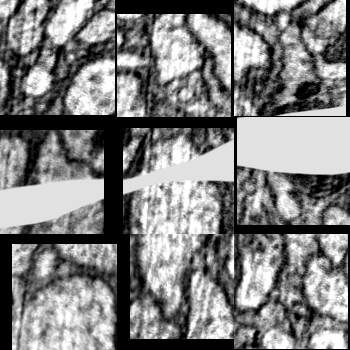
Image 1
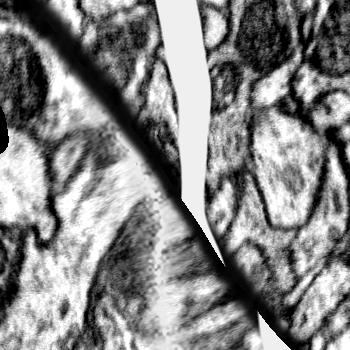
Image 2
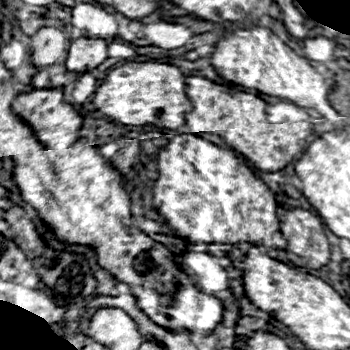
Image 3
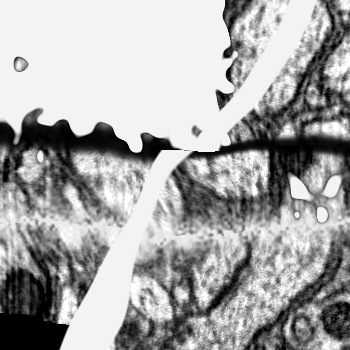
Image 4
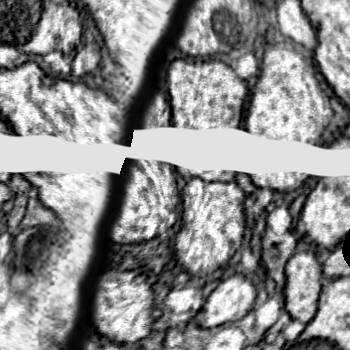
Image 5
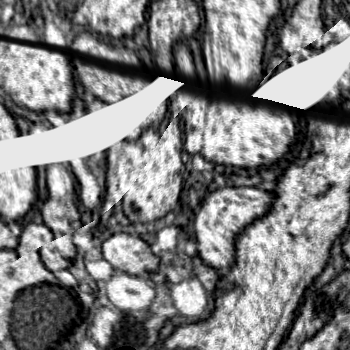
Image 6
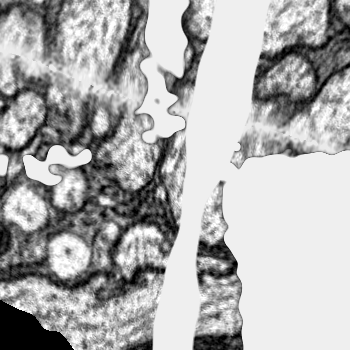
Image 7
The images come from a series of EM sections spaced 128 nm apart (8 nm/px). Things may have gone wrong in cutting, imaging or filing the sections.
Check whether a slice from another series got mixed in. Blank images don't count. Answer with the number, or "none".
2

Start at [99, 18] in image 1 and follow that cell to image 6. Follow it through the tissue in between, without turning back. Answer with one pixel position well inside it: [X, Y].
[126, 253]

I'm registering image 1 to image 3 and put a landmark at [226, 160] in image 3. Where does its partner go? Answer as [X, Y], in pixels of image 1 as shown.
[140, 212]

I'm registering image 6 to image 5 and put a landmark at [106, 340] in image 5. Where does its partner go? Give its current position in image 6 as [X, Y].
[234, 267]

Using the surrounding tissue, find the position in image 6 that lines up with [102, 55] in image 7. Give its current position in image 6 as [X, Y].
[63, 83]

